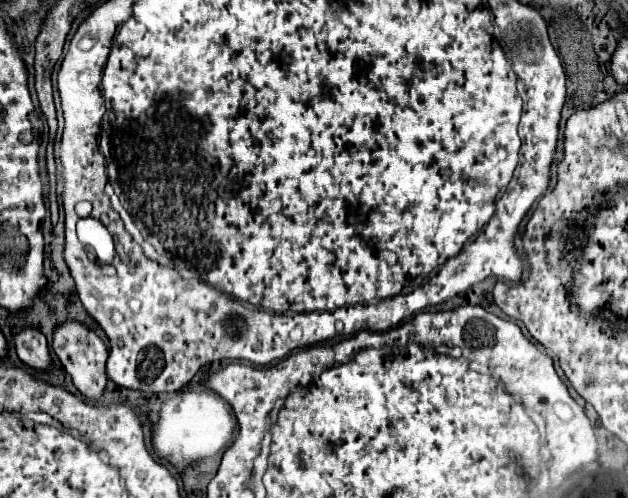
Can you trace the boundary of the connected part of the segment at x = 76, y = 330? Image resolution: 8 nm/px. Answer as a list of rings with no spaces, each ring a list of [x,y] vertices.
[[[65,320],[57,324],[53,332],[53,352],[61,360],[63,368],[67,374],[73,378],[75,388],[87,396],[87,398],[99,398],[105,390],[107,384],[107,374],[105,374],[105,362],[107,362],[107,344],[103,338],[99,338],[89,326],[77,322],[77,320]]]

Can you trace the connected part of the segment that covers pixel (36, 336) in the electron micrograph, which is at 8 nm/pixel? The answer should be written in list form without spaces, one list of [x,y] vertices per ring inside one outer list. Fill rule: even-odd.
[[[25,326],[21,328],[15,336],[15,348],[17,348],[17,356],[31,368],[37,370],[47,370],[51,366],[51,358],[49,358],[49,346],[47,346],[47,338],[43,336],[41,330]]]

